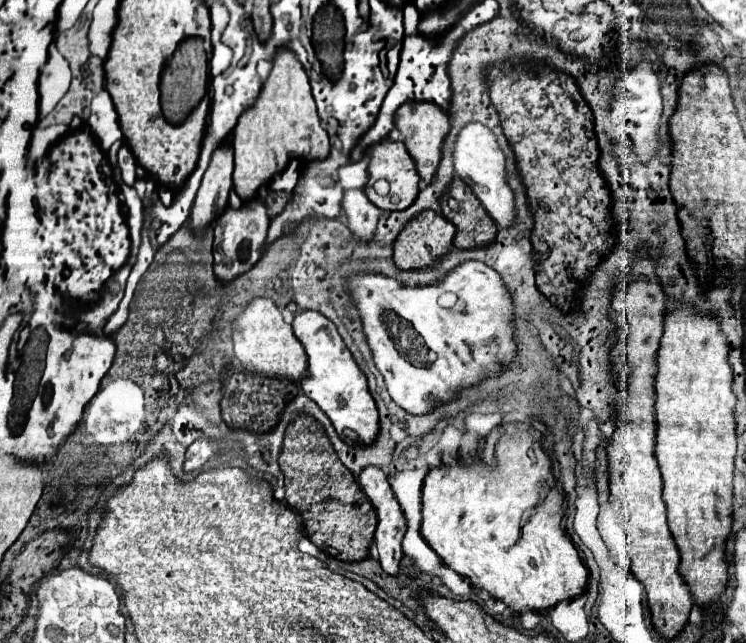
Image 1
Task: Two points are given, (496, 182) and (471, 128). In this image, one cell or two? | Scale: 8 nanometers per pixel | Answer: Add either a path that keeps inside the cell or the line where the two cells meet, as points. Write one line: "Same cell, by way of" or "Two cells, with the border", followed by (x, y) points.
Same cell, by way of (479, 157)

